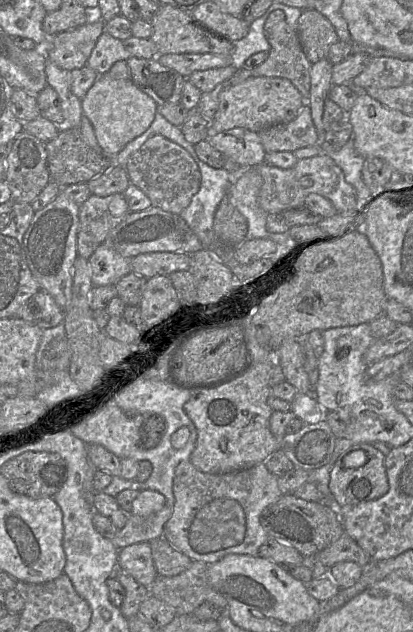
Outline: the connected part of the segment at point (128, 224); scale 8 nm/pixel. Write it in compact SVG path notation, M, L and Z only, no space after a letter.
M151 207L140 212L131 212L124 221L110 232L104 244L129 259L146 253L193 254L203 249L201 241L180 214L166 212L157 207Z

